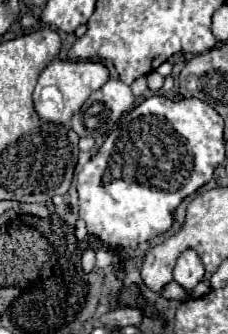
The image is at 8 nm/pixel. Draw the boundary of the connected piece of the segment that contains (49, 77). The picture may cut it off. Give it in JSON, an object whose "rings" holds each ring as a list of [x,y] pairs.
{"rings":[[[55,58],[39,76],[39,82],[33,92],[34,108],[43,120],[67,126],[71,122],[71,116],[83,106],[89,94],[101,88],[107,82],[107,78],[109,78],[109,68],[99,60],[73,62],[73,60]]]}

